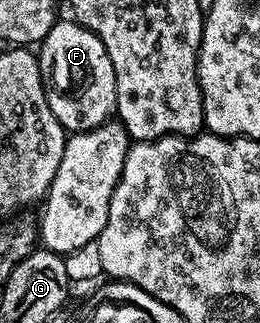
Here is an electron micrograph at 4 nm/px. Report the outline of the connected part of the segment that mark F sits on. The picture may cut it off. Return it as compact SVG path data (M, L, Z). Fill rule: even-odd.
M58 20L48 36L42 38L36 53L44 92L48 96L48 108L52 108L52 116L60 120L66 131L91 130L111 121L118 108L116 72L100 36L79 22Z

